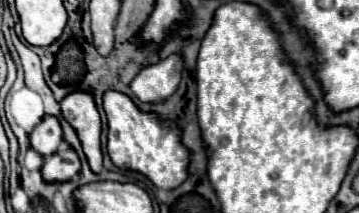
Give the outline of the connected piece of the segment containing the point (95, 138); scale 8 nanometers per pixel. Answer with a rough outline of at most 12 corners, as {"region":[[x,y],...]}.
{"region":[[90,92],[60,102],[92,172],[102,172],[100,114]]}

